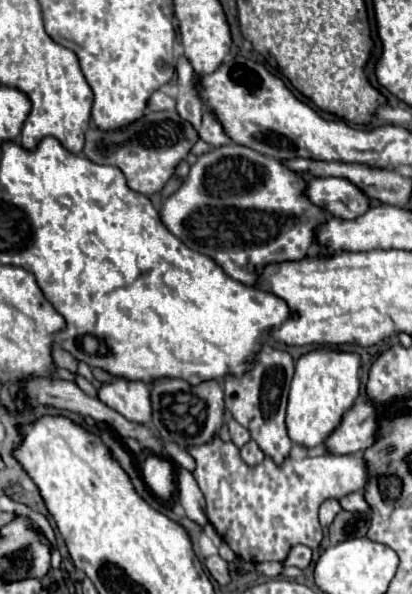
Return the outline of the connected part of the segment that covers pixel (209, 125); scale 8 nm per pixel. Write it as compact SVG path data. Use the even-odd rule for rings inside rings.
M205 109L203 113L203 123L201 123L201 129L199 129L199 137L209 143L211 147L215 145L227 145L231 139L225 135L223 127L219 125L219 121Z

